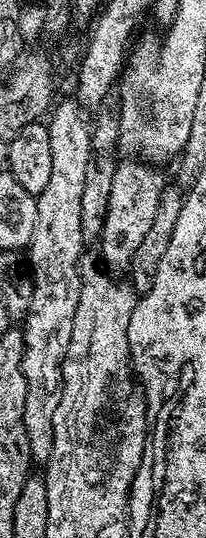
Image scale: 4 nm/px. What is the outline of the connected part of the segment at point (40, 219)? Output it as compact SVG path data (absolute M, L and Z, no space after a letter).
M60 101L47 121L52 172L47 187L36 196L35 235L27 250L35 295L31 299L31 311L23 322L23 379L27 379L23 427L27 427L27 443L31 443L31 455L37 463L48 462L53 453L55 410L59 408L63 366L71 343L71 327L75 327L75 310L79 308L81 252L87 249L83 239L83 178L91 159L91 121L85 118L87 110L80 101Z

